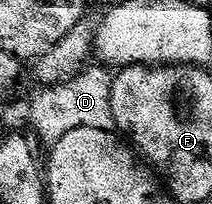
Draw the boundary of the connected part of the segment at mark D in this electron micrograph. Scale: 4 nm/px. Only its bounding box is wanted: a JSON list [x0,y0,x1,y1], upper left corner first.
[29,65,116,145]

